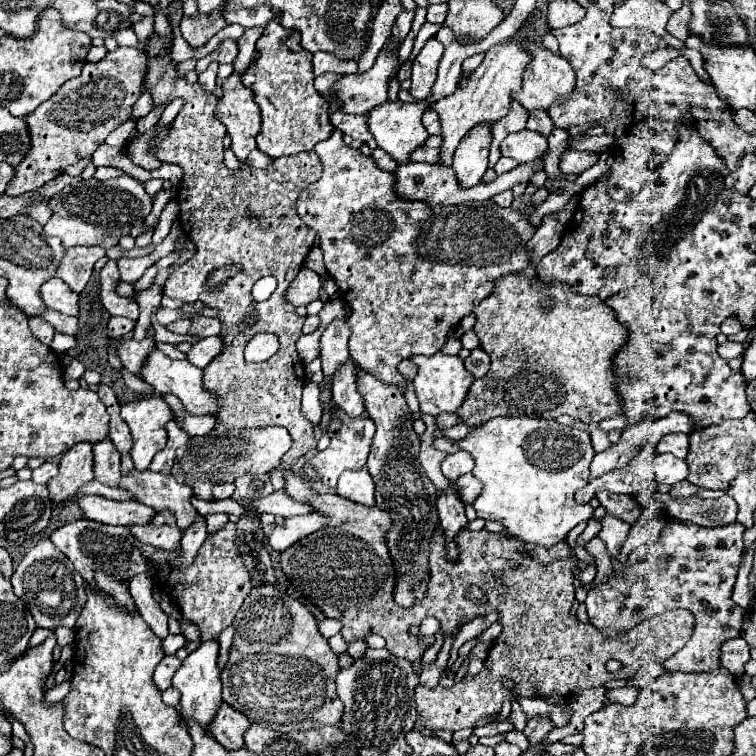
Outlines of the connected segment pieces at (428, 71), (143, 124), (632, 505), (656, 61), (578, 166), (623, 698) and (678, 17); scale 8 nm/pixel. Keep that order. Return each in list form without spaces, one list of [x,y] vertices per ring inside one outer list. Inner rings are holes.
[[[431,37],[419,57],[413,63],[413,73],[411,73],[411,89],[409,93],[413,95],[415,101],[423,101],[429,97],[431,87],[437,79],[437,67],[443,55],[443,45],[437,41],[437,37]]]
[[[159,107],[159,111],[155,111],[155,109],[153,109],[147,117],[143,117],[141,121],[137,121],[137,133],[135,133],[135,137],[137,137],[137,135],[141,135],[141,131],[149,131],[149,129],[153,129],[153,127],[157,125],[157,121],[159,121],[159,117],[161,117],[163,109],[165,109],[165,107]]]
[[[597,491],[595,497],[597,497],[599,505],[605,509],[605,513],[609,513],[617,519],[623,519],[631,525],[637,521],[637,517],[643,511],[643,507],[631,495],[613,495],[607,491]]]
[[[667,47],[667,49],[657,49],[657,51],[651,51],[646,53],[641,59],[641,64],[651,70],[661,69],[667,61],[675,59],[677,53],[675,53],[675,47]]]
[[[569,149],[561,155],[561,161],[559,161],[559,169],[563,173],[583,173],[585,169],[593,167],[593,163],[597,163],[597,155],[595,153],[587,153],[587,151],[575,151],[575,149]]]
[[[619,687],[619,689],[607,689],[605,693],[605,699],[609,703],[615,703],[615,705],[633,705],[635,699],[637,699],[639,691],[635,687]]]
[[[683,5],[679,11],[675,11],[675,13],[671,15],[671,19],[669,19],[669,23],[667,23],[667,31],[669,31],[673,37],[685,41],[687,35],[689,35],[689,33],[687,33],[687,31],[689,31],[689,19],[691,19],[691,7],[689,7],[689,5]]]

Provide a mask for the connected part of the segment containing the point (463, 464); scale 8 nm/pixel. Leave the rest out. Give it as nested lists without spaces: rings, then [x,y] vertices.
[[[457,451],[455,455],[447,455],[441,463],[441,471],[449,481],[457,481],[461,475],[471,473],[473,459],[465,451]]]

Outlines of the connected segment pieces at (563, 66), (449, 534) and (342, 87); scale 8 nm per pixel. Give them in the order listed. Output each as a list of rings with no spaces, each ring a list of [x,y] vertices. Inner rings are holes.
[[[529,39],[519,41],[519,45],[531,55],[531,61],[529,61],[529,65],[523,71],[521,91],[515,91],[515,95],[513,95],[515,101],[519,101],[527,111],[549,109],[551,103],[555,103],[561,97],[567,97],[573,91],[573,87],[575,87],[575,73],[573,73],[571,63],[565,57],[561,57],[557,53],[551,53],[543,45],[539,45],[535,41],[529,41]]]
[[[451,483],[451,487],[447,491],[443,491],[443,495],[437,497],[437,509],[439,509],[439,529],[443,533],[445,539],[445,559],[449,561],[457,561],[459,559],[459,549],[455,543],[455,537],[461,529],[467,529],[469,521],[465,517],[465,507],[457,497],[457,491]]]
[[[387,47],[381,49],[373,69],[361,75],[345,75],[333,85],[333,95],[339,101],[339,111],[361,115],[369,113],[379,103],[387,101],[387,85],[389,79],[397,73],[397,51],[391,55]]]

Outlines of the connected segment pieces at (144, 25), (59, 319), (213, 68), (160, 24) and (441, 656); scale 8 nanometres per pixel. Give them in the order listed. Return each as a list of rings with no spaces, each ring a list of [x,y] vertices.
[[[143,17],[141,21],[137,21],[133,25],[133,31],[137,35],[137,39],[141,41],[141,45],[147,41],[147,37],[153,33],[153,19],[151,17]]]
[[[45,309],[45,315],[41,315],[41,319],[45,319],[47,323],[51,323],[57,331],[67,333],[67,335],[77,335],[79,331],[79,321],[77,317],[67,317],[63,313],[57,313],[53,309]]]
[[[211,63],[211,65],[199,75],[199,85],[201,85],[205,91],[213,91],[213,89],[215,89],[217,67],[219,67],[219,63]]]
[[[158,7],[156,8],[154,30],[158,35],[161,35],[162,37],[167,36],[172,31],[166,16]]]
[[[448,635],[445,638],[444,643],[443,643],[443,645],[437,655],[437,659],[436,659],[436,663],[440,667],[443,667],[446,665],[446,663],[450,657],[449,653],[450,653],[453,642],[454,642],[454,639],[450,635]]]

